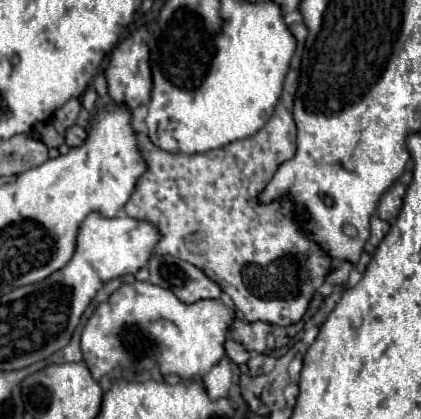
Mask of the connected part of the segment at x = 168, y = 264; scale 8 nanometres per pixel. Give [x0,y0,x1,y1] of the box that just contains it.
[148,255,222,303]

